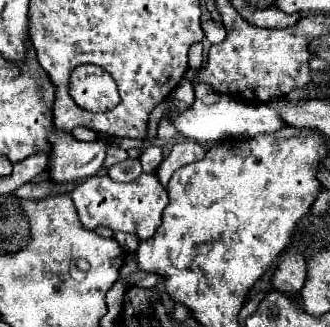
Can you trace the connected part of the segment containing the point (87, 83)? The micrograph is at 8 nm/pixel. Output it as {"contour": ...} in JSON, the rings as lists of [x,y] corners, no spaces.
{"contour":[[[89,63],[71,71],[69,95],[87,111],[109,111],[119,103],[119,91],[113,77]]]}

